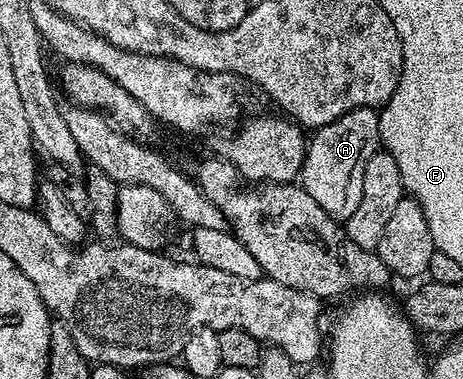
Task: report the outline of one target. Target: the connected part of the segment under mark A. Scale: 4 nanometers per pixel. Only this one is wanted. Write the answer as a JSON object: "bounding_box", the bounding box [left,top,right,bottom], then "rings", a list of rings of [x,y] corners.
{"bounding_box":[300,106,380,220],"rings":[[[369,106],[349,110],[332,124],[319,126],[313,131],[306,147],[306,160],[302,165],[300,185],[303,190],[328,212],[328,216],[345,220],[356,212],[364,196],[364,170],[368,160],[380,148],[378,140],[379,111]]]}

